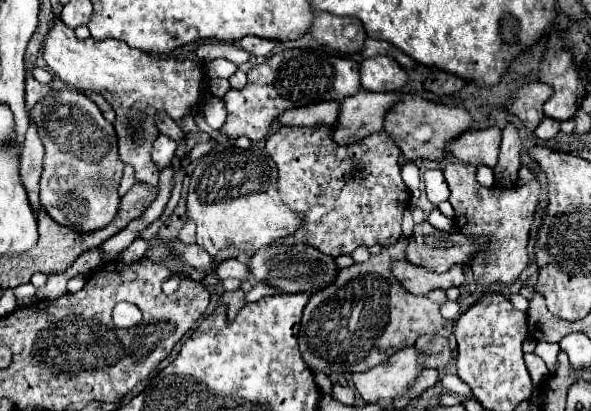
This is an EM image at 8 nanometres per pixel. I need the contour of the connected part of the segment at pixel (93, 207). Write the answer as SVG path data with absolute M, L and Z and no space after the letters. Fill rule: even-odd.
M53 90L33 108L33 124L39 130L39 138L45 146L43 176L41 176L41 206L43 210L63 226L77 232L95 232L107 226L119 208L119 180L123 174L123 162L117 154L117 132L111 122L103 118L95 102L77 90ZM57 104L67 104L69 114L59 118L55 114Z

